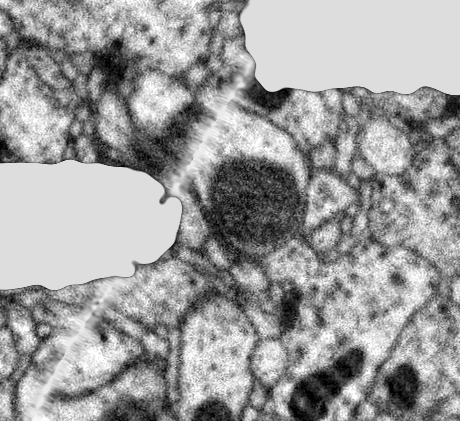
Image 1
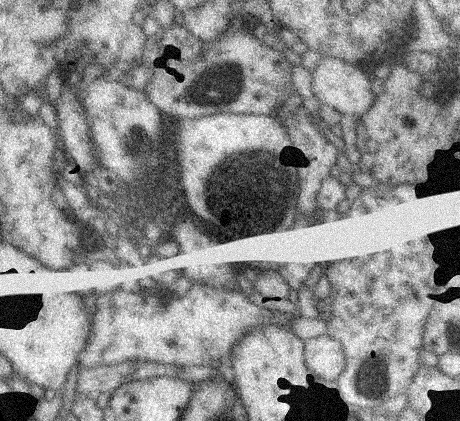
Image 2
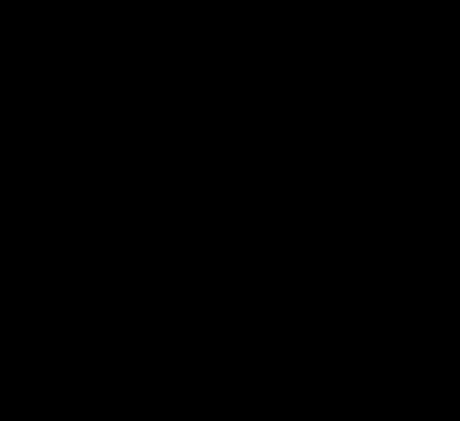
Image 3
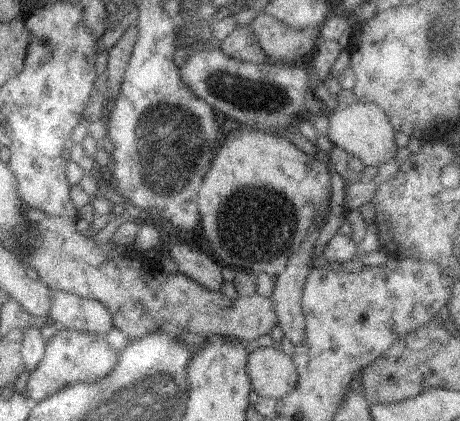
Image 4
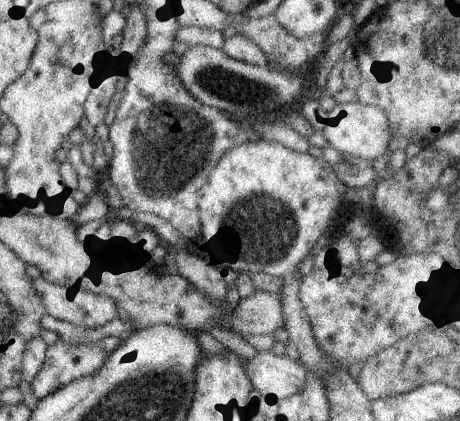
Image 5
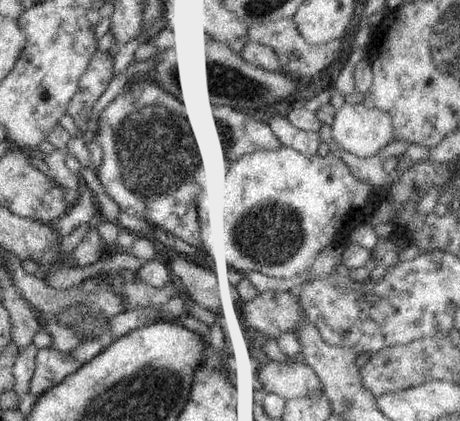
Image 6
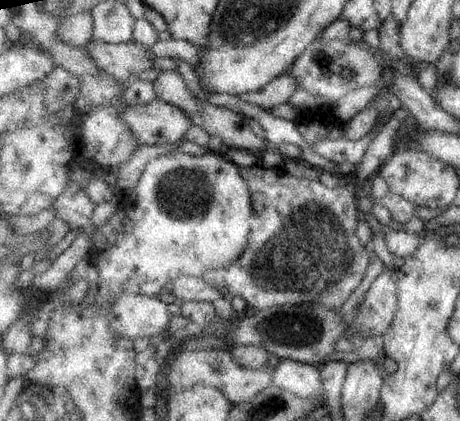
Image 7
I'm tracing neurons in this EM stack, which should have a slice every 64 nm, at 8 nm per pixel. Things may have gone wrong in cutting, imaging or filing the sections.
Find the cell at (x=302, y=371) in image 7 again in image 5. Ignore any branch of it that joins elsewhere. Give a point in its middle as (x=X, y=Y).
(x=192, y=11)

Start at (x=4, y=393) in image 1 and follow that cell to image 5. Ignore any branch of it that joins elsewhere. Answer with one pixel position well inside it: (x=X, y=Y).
(x=10, y=420)

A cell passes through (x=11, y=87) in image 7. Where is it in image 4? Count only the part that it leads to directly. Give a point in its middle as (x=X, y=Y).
(x=405, y=420)

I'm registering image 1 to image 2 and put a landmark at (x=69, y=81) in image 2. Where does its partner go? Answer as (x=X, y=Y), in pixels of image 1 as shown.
(x=120, y=54)

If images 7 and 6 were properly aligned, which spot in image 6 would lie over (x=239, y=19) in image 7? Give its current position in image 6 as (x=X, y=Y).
(x=164, y=394)

